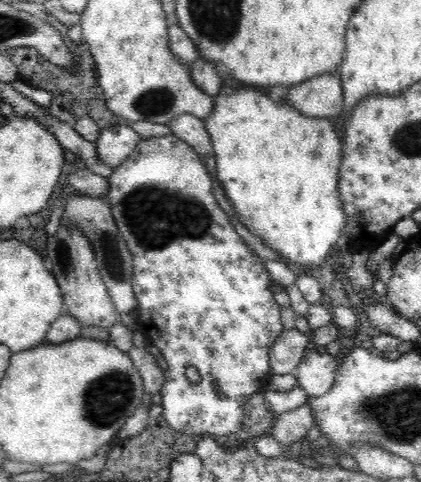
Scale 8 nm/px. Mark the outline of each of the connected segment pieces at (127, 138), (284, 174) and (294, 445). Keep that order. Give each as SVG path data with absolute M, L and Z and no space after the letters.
M127 123L114 124L101 129L100 136L95 140L101 163L112 168L120 166L132 154L132 151L138 146L138 142L141 139L141 136Z
M249 87L248 90L237 90L229 95L219 93L215 97L212 114L205 118L205 127L213 144L213 154L216 160L215 171L218 180L221 182L221 187L224 189L227 199L233 203L233 209L240 222L252 234L261 238L270 250L274 250L276 254L286 258L288 262L304 268L306 272L320 266L326 260L326 256L330 254L332 248L336 246L336 242L342 236L342 230L344 230L346 224L344 207L340 206L340 197L338 197L338 180L340 180L338 172L340 170L340 160L342 160L342 143L340 143L336 128L330 123L330 120L319 116L304 116L302 112L298 112L293 106L280 103L280 101L272 101L272 96L262 93L260 90L255 90L254 87Z
M309 398L296 410L275 415L271 437L287 447L288 452L296 452L303 448L304 439L315 424L313 410L308 401Z

